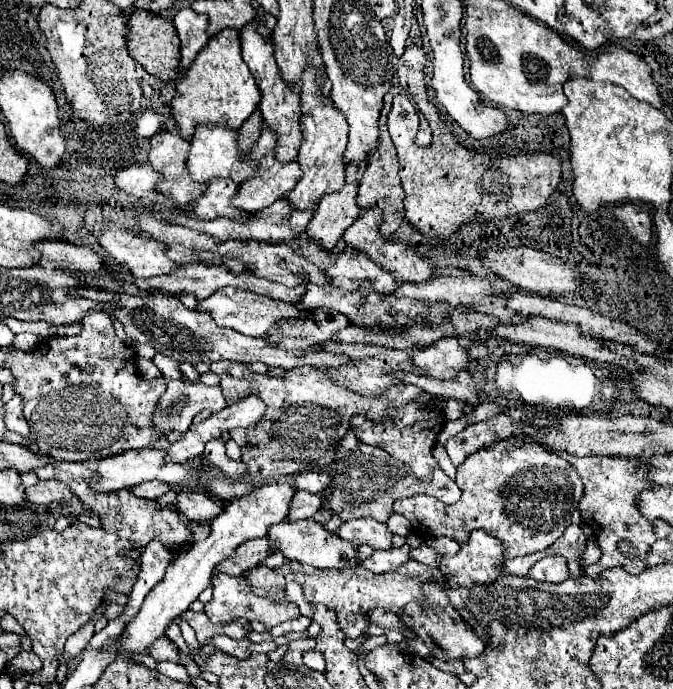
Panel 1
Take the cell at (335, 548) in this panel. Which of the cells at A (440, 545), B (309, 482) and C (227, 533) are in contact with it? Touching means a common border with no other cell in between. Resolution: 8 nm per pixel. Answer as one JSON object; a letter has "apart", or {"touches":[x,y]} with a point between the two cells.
{"A":"apart","B":"apart","C":{"touches":[272,525]}}

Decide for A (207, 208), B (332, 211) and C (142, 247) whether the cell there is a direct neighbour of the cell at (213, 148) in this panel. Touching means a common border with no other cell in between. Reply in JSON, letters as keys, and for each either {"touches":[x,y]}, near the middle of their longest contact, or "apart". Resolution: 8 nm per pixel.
{"A":{"touches":[224,178]},"B":"apart","C":"apart"}

